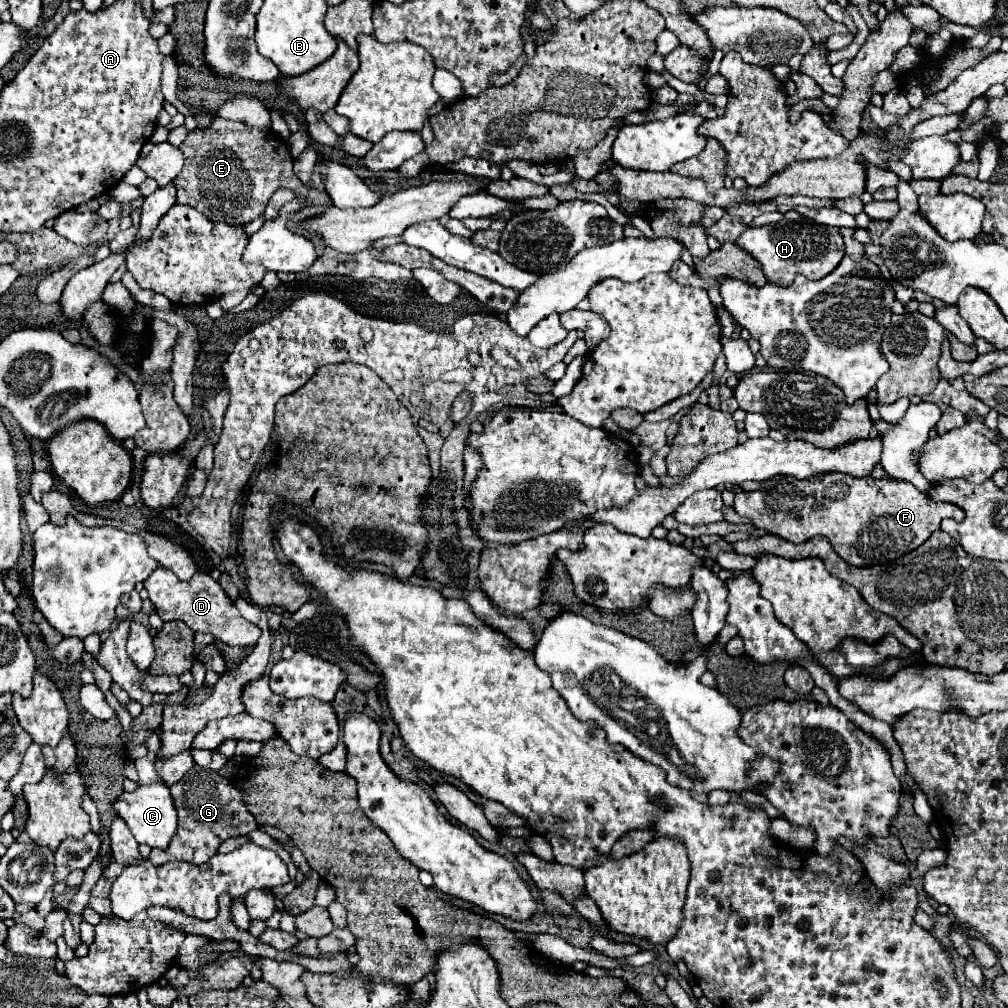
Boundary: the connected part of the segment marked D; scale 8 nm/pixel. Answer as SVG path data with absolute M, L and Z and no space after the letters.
M158 567L152 575L144 581L148 589L148 597L156 607L156 613L162 621L184 621L192 631L210 633L218 641L236 647L254 647L260 639L260 627L246 621L238 611L234 601L224 593L224 589L214 581L208 573L194 573L190 581L180 581L172 571Z

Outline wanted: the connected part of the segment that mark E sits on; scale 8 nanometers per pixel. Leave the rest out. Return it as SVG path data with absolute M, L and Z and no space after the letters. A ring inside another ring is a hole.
M216 115L208 129L190 131L184 143L180 145L180 149L186 161L184 161L184 169L174 179L174 185L178 189L176 203L196 207L202 215L206 215L212 221L226 221L232 225L240 225L240 223L244 225L244 223L254 221L256 217L264 213L272 193L278 187L294 189L296 195L308 195L308 191L304 189L304 183L300 183L296 173L292 171L294 159L288 153L286 141L278 139L270 129L256 129L242 121L230 121L230 119L222 119Z

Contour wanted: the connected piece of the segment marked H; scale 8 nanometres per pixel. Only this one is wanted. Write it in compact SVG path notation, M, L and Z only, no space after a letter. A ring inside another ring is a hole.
M782 219L774 225L752 227L744 231L736 243L760 261L760 265L764 267L764 275L770 283L780 285L792 283L796 275L804 275L808 279L822 279L832 273L844 257L844 239L838 227L828 227L816 221Z

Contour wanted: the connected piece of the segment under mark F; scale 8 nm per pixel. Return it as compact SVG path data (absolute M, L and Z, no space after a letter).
M824 473L804 481L782 475L772 477L758 491L740 491L734 499L734 511L750 517L758 529L792 543L824 535L844 561L860 567L888 563L920 547L940 529L940 521L946 517L954 521L964 519L960 507L932 501L928 493L918 491L910 483L874 477L858 479L846 473Z

